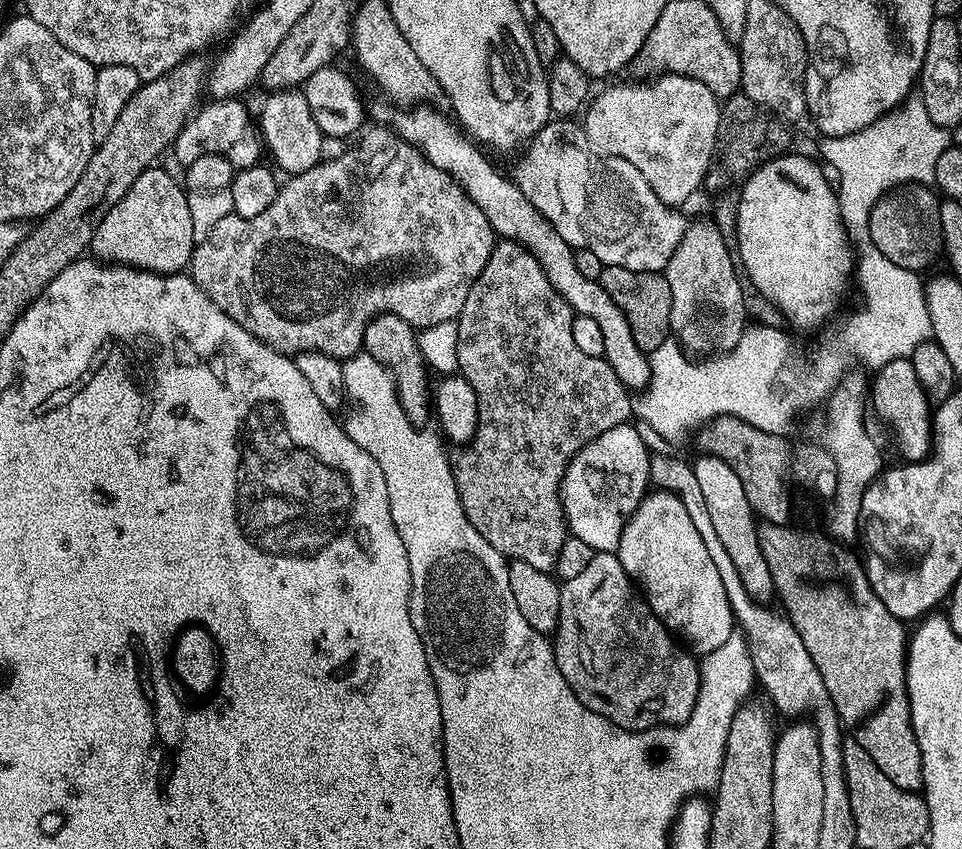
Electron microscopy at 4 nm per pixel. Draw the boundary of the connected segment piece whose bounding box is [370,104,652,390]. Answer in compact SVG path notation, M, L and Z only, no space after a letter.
M376 104L373 108L371 105L371 119L373 116L376 119L373 121L380 126L389 124L392 131L398 133L403 140L410 142L415 148L419 148L420 153L431 164L438 166L443 172L449 172L464 187L464 193L480 207L482 214L486 214L492 231L496 233L497 237L505 240L517 240L526 250L530 250L530 254L534 254L534 258L538 258L542 270L550 278L550 284L558 290L558 294L562 294L562 298L566 298L566 302L571 306L573 313L586 318L594 318L594 322L598 322L598 326L602 330L602 339L606 345L606 350L603 354L604 360L614 370L614 374L618 374L618 378L624 383L625 388L629 390L635 390L635 388L640 388L639 390L647 389L652 377L650 362L648 361L649 353L642 351L638 346L638 342L634 342L634 334L630 330L630 322L626 322L626 314L622 314L622 310L618 310L618 302L614 302L614 298L610 298L610 294L606 294L606 290L600 285L599 280L586 278L578 271L578 262L576 261L574 249L566 243L562 238L562 234L558 234L558 230L554 230L554 226L550 221L533 206L530 198L526 198L526 194L522 194L522 190L516 184L515 179L508 177L507 180L498 169L494 168L487 158L480 153L483 151L467 135L464 135L453 121L452 125L444 117L445 113L441 109L431 106L412 106L407 110L396 106L393 109L393 112L388 116L386 105Z

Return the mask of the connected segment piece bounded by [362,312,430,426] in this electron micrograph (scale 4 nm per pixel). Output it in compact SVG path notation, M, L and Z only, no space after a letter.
M383 312L373 318L366 326L364 335L363 355L374 358L381 366L388 369L392 381L396 384L396 393L402 410L410 422L417 426L427 425L430 420L430 386L428 390L427 367L412 368L412 354L414 356L414 329L406 322L406 318L398 318L398 314Z

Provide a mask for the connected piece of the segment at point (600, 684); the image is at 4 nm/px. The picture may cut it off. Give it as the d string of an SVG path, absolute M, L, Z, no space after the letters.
M593 552L589 565L575 578L563 581L560 592L554 651L562 678L566 678L582 706L594 710L594 714L599 716L615 717L620 724L629 727L659 728L687 722L700 693L697 657L687 647L681 646L664 623L652 615L643 595L634 587L626 570L622 570L622 562L616 553Z

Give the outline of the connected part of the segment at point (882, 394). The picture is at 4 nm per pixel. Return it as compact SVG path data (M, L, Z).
M905 358L903 360L891 360L890 362L886 362L886 366L882 366L881 368L875 369L874 375L876 376L873 380L870 380L870 408L876 411L876 416L878 419L881 420L882 423L885 424L886 427L892 431L892 436L896 439L896 444L900 447L900 452L905 457L903 458L905 461L908 462L919 462L924 459L926 453L929 451L930 448L930 437L933 435L934 432L934 420L933 417L930 415L930 408L928 412L928 404L929 401L926 399L926 393L922 385L920 385L920 379L918 378L918 374L914 370L914 366L912 365L911 359Z

